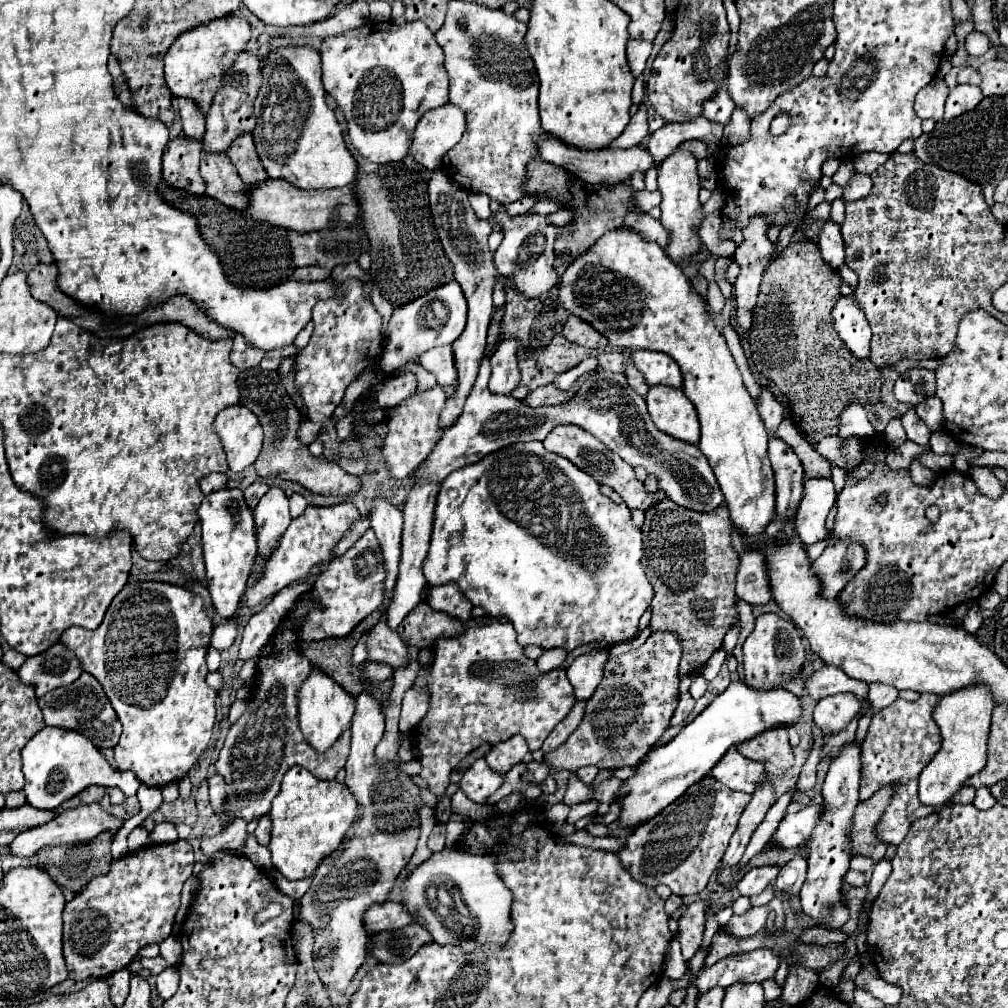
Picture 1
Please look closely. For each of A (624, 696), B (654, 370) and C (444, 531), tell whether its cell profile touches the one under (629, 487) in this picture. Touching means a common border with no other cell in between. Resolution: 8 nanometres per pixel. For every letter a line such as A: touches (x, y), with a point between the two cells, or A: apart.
A: apart
B: apart
C: touches (572, 462)

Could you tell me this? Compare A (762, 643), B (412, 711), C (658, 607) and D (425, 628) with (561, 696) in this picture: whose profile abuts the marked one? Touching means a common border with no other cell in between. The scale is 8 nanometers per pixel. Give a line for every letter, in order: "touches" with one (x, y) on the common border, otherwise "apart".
A: apart
B: touches (427, 708)
C: apart
D: touches (449, 637)

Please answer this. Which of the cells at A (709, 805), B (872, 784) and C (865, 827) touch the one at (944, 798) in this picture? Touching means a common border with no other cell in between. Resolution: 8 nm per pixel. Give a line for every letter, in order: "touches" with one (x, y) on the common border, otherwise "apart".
A: apart
B: touches (930, 759)
C: apart

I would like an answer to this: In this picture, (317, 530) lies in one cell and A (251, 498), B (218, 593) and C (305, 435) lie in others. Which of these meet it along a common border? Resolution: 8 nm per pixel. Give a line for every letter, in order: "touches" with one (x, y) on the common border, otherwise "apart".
A: apart
B: touches (243, 592)
C: apart

